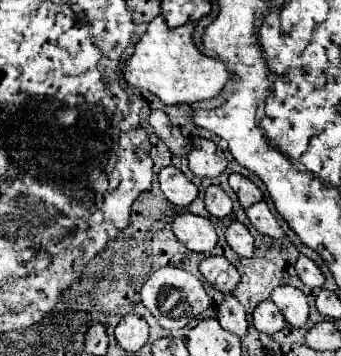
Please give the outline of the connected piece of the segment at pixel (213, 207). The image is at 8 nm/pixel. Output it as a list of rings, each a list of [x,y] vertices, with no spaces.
[[[210,185],[206,189],[204,203],[206,203],[208,213],[214,215],[214,217],[218,217],[218,219],[222,219],[222,217],[226,217],[226,215],[232,213],[232,199],[218,185]]]

